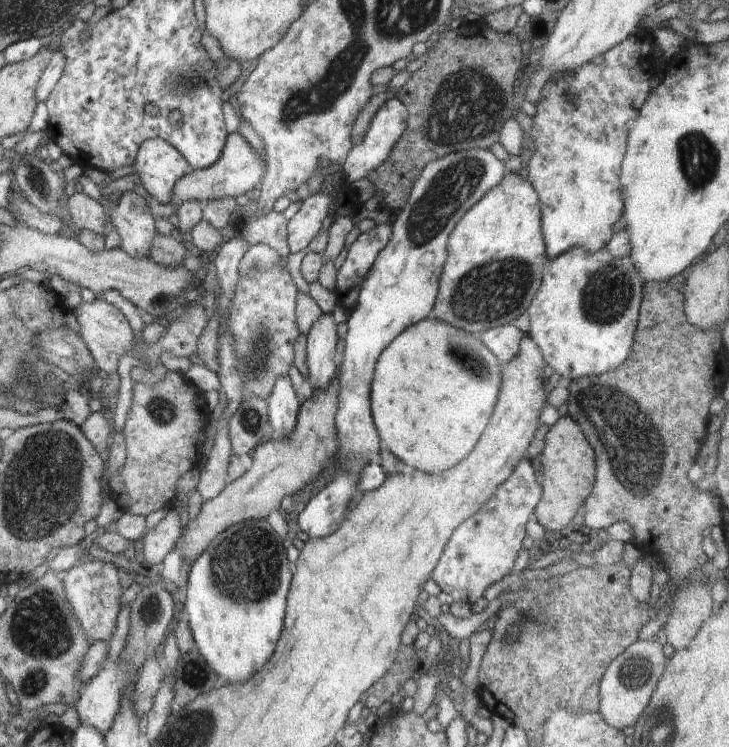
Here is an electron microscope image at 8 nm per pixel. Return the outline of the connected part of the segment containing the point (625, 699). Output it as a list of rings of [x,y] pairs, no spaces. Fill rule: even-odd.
[[[656,639],[640,640],[620,653],[606,668],[599,684],[599,713],[615,729],[634,726],[664,673],[668,659]]]

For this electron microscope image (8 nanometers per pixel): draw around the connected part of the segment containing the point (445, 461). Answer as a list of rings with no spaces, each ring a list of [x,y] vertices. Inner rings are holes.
[[[429,317],[408,326],[384,350],[376,361],[370,391],[370,402],[374,426],[382,445],[410,466],[410,472],[420,470],[434,474],[458,464],[470,454],[478,442],[482,430],[488,426],[492,406],[496,404],[502,367],[496,356],[480,342],[466,332],[454,328],[451,324]]]

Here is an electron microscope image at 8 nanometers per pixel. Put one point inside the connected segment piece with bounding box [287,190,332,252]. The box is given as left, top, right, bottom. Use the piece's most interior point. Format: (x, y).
(302, 228)

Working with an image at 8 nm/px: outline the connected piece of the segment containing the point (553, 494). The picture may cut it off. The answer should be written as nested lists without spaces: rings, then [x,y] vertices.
[[[566,415],[560,417],[548,430],[544,449],[539,456],[542,458],[543,478],[540,502],[533,514],[546,531],[564,530],[572,518],[581,512],[586,498],[593,493],[596,466],[594,452],[588,446],[580,424]]]

